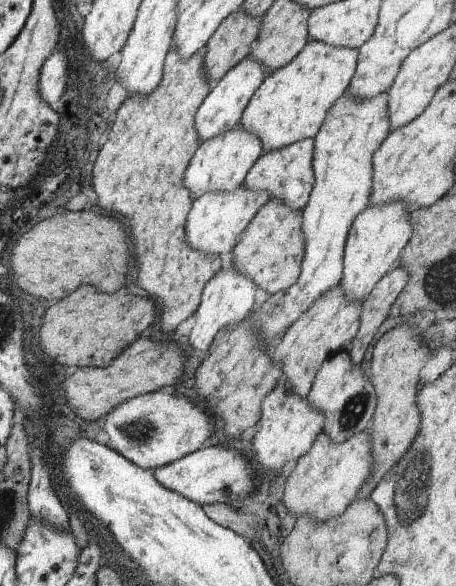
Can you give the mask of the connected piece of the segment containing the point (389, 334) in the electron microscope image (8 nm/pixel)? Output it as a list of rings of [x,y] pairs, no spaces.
[[[404,325],[385,332],[376,341],[370,357],[372,357],[370,368],[365,375],[370,385],[374,387],[374,397],[376,397],[375,415],[366,428],[372,445],[372,453],[370,453],[372,471],[368,475],[368,481],[364,481],[364,487],[356,493],[356,500],[368,498],[376,483],[390,472],[396,461],[407,453],[412,441],[415,441],[419,425],[422,423],[419,405],[414,403],[418,371],[431,358],[428,357],[427,344],[419,339],[418,334],[415,334],[410,327]]]

